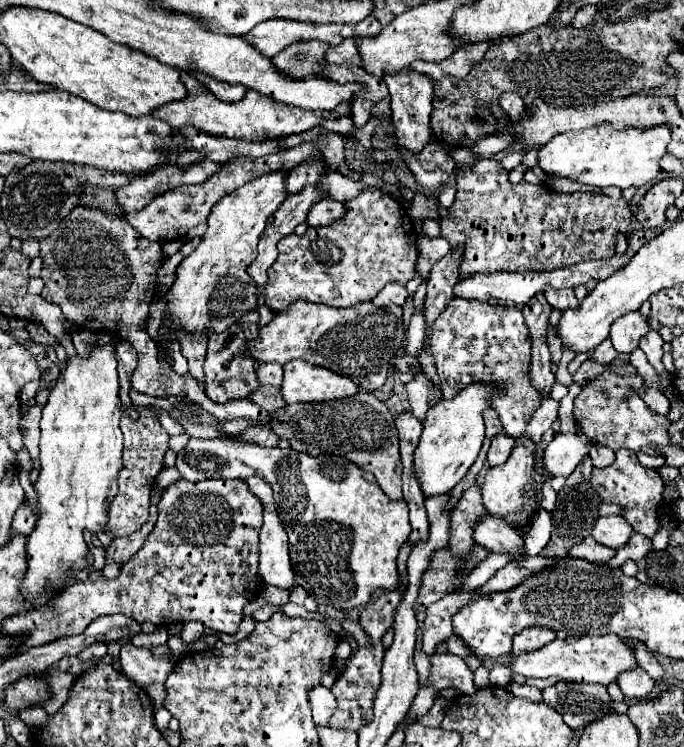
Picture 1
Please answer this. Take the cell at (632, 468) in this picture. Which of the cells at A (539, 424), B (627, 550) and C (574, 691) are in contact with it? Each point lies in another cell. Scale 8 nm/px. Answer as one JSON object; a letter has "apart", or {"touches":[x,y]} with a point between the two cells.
{"A":"apart","B":{"touches":[642,535]},"C":"apart"}

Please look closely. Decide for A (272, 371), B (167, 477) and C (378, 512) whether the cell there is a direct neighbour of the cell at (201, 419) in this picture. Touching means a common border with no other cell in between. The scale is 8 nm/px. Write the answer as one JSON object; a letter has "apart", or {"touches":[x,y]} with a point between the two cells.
{"A":"apart","B":"apart","C":{"touches":[208,438]}}

